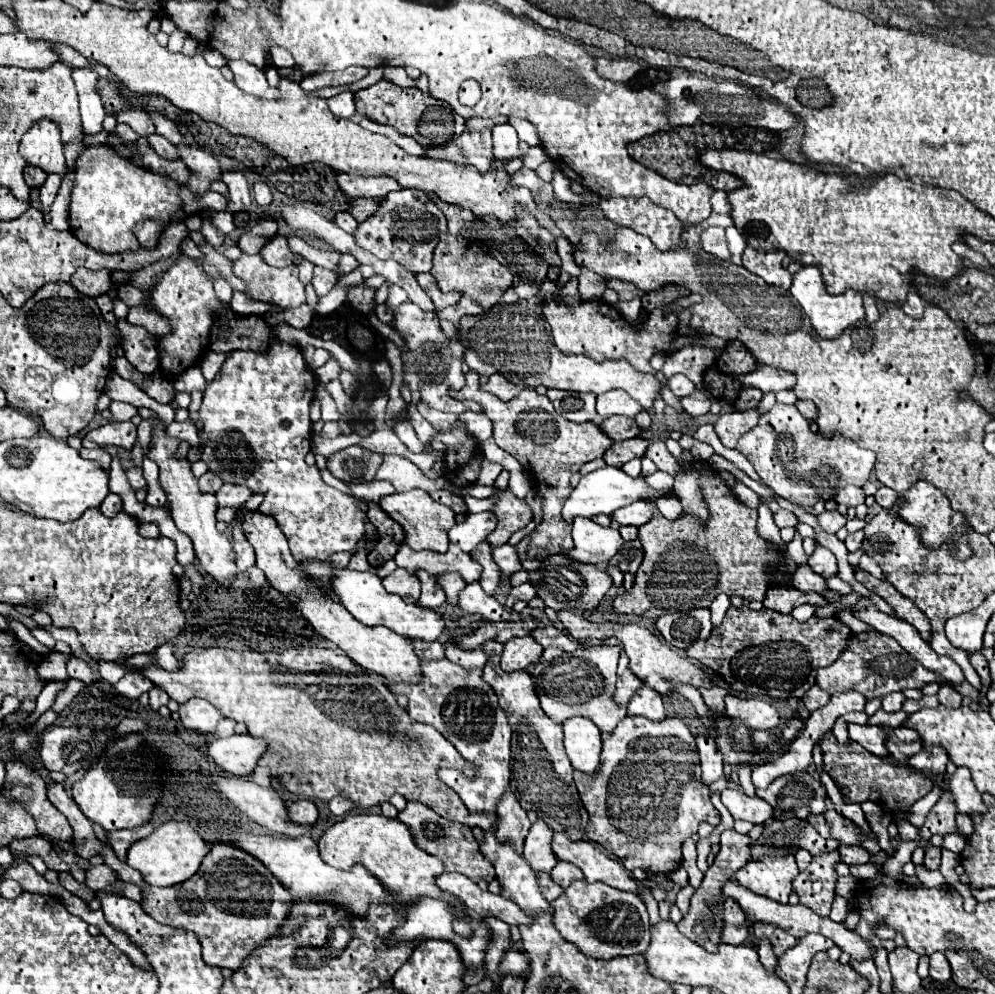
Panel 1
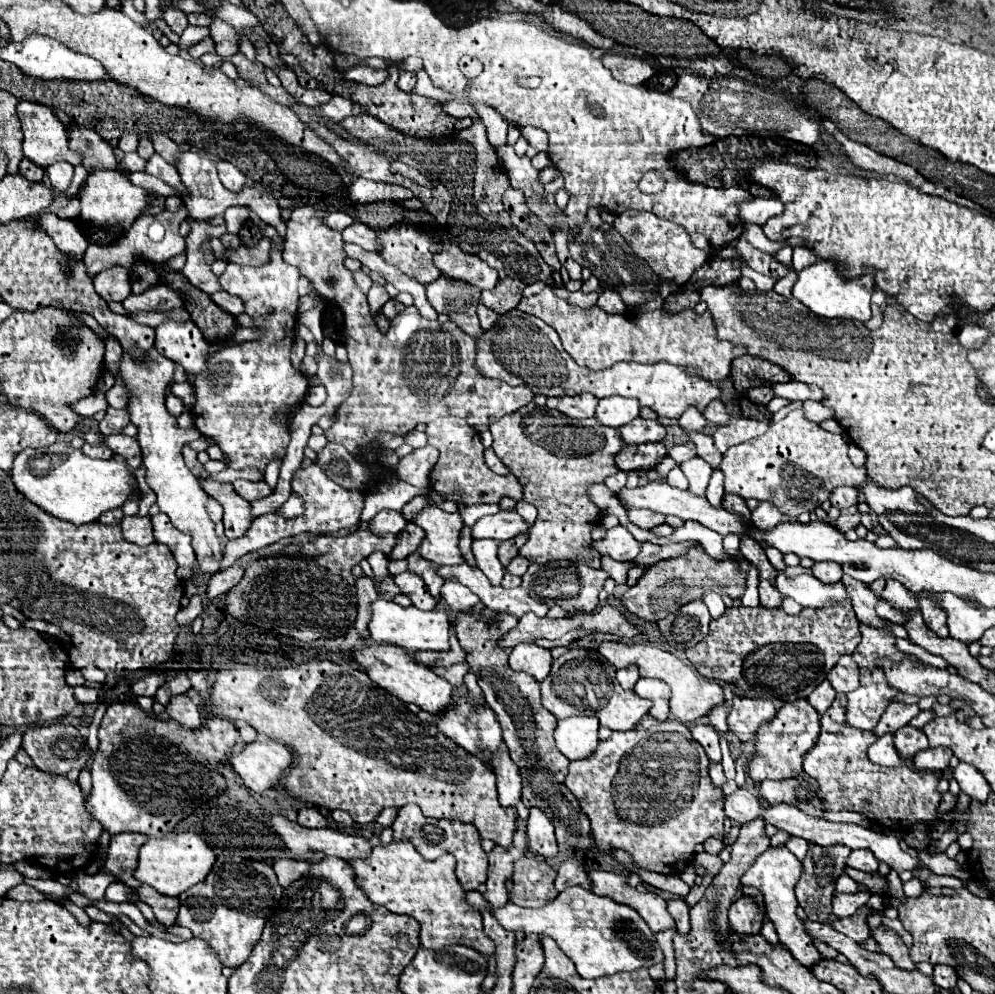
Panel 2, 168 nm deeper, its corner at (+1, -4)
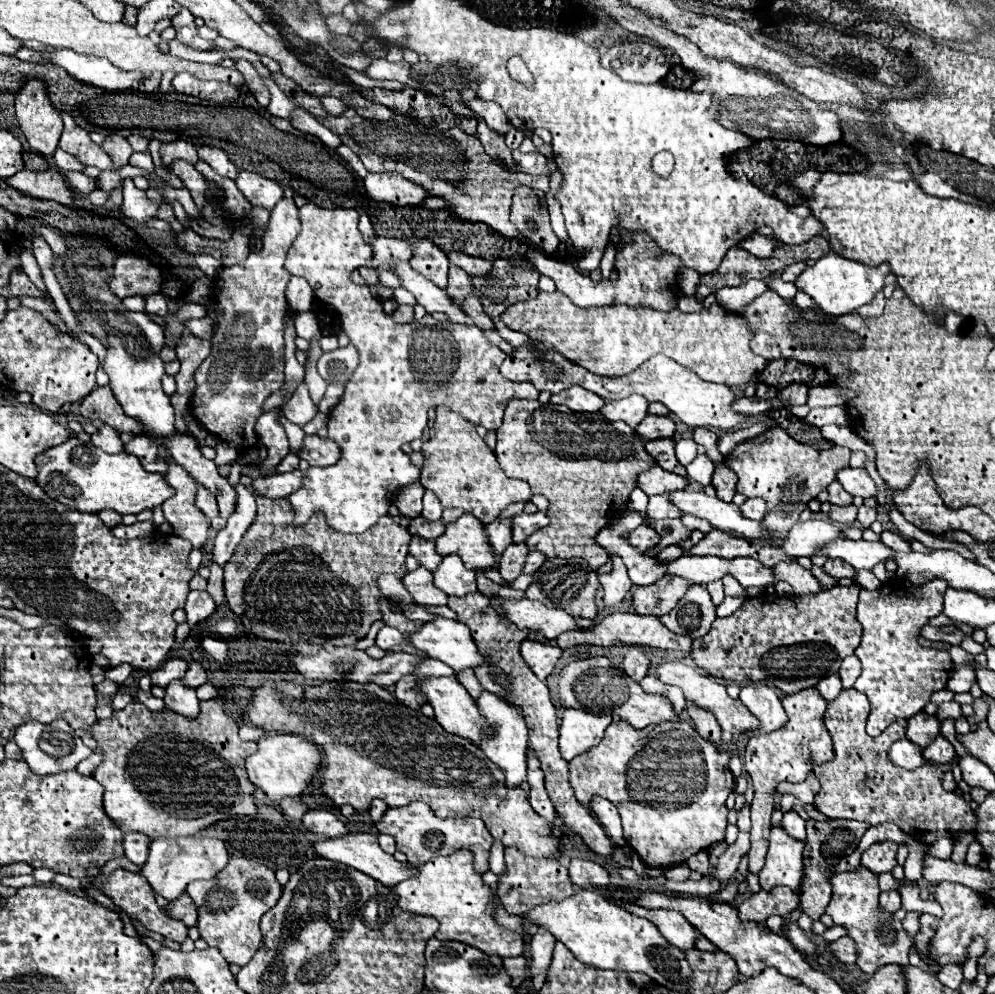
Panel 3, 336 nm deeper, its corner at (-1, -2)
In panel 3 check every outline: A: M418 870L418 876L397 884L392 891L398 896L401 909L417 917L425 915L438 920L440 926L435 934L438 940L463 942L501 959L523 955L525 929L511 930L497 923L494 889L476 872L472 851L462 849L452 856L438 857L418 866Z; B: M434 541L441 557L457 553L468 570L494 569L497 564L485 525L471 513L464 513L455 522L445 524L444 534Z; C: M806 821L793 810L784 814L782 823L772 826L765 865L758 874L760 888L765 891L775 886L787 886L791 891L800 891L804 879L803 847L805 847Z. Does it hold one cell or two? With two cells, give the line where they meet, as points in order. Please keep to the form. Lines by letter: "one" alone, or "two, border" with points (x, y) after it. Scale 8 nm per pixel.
A: one
B: one
C: two, border (782, 823), (782, 827), (788, 833), (793, 837), (803, 840)

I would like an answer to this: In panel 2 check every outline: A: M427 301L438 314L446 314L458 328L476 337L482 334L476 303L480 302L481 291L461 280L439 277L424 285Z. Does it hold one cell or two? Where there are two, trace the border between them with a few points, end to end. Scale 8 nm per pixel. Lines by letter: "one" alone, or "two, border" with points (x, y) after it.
A: one

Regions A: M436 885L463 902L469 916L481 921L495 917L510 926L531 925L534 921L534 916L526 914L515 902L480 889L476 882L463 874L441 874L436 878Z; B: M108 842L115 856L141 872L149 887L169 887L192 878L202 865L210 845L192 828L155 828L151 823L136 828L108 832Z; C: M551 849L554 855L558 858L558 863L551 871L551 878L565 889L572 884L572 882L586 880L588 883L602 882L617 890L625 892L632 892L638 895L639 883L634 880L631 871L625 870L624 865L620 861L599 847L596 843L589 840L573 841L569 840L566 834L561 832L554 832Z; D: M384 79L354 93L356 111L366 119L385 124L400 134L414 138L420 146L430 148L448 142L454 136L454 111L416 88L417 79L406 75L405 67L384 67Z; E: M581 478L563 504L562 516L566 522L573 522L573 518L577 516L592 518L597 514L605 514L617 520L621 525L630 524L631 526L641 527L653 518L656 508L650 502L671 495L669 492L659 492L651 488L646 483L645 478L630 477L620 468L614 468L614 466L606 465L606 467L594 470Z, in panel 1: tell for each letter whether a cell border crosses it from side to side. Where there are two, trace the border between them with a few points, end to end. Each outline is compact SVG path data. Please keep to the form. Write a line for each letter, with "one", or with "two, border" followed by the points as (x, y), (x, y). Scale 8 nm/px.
A: one
B: two, border (155, 829), (148, 835), (138, 839), (126, 851), (125, 861)
C: two, border (559, 861), (573, 863), (583, 873), (585, 879)
D: two, border (384, 79), (388, 79), (400, 86), (414, 87)
E: two, border (649, 502), (647, 500), (634, 501), (619, 507), (612, 516)

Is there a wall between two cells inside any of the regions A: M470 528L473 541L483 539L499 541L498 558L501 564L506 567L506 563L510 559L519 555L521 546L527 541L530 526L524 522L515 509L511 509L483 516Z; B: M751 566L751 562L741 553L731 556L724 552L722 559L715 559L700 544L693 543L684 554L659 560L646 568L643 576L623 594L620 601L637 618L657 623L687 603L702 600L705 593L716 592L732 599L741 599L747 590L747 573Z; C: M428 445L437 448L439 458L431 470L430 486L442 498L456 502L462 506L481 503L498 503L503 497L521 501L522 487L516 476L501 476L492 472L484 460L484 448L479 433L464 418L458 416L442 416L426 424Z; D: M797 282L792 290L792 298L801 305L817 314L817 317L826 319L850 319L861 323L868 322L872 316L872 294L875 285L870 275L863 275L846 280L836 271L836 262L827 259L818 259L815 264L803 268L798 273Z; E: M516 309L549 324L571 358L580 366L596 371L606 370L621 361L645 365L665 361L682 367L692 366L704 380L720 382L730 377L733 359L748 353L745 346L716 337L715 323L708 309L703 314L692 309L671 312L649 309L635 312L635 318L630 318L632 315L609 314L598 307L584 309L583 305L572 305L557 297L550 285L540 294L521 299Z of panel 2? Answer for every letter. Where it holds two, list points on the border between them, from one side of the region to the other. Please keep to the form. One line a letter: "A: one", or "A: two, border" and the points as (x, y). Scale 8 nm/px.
A: two, border (527, 533), (517, 533), (512, 537), (503, 539), (499, 543)
B: one
C: one
D: one
E: one

